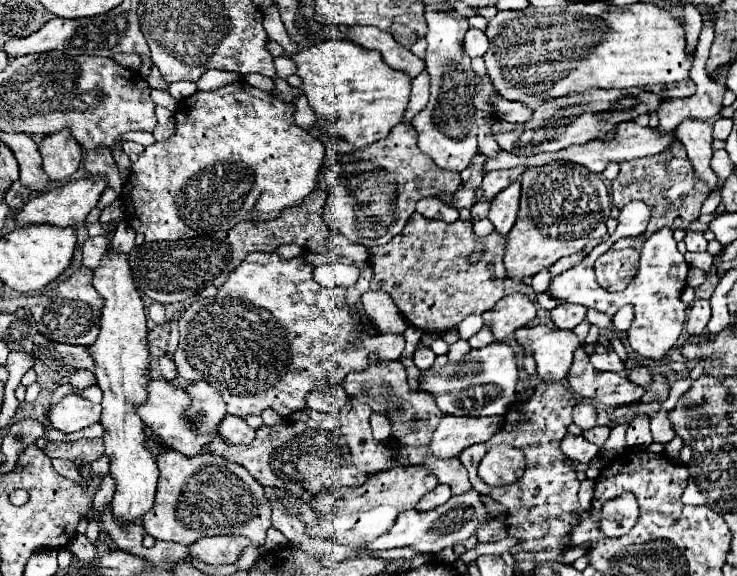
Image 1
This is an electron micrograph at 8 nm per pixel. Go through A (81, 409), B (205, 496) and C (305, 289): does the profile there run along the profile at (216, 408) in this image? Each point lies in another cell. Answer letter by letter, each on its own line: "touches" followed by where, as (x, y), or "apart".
A: apart
B: apart
C: touches (217, 389)

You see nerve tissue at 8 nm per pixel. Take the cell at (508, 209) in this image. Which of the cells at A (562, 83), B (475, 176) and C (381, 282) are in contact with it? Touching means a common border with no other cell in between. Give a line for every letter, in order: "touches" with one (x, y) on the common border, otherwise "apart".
A: apart
B: apart
C: touches (498, 233)

